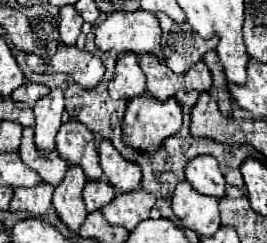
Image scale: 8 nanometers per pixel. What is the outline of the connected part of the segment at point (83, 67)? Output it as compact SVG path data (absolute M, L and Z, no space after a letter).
M60 44L52 60L40 60L38 56L28 54L26 62L34 72L66 72L82 88L94 88L104 76L102 60L86 50L80 50L78 46Z

